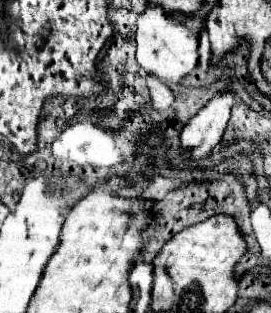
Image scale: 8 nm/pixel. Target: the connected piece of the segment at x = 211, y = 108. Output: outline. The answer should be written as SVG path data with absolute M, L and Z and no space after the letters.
M222 92L210 100L180 132L180 150L190 152L192 160L210 156L212 148L222 140L226 130L230 110L234 104L234 94Z

